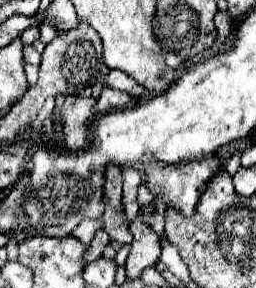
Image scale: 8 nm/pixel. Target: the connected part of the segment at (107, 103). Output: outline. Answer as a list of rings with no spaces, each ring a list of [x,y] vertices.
[[[105,87],[101,97],[97,99],[97,105],[95,105],[95,113],[101,112],[101,115],[106,114],[117,107],[123,109],[127,107],[129,103],[133,101],[131,95],[123,93],[123,91],[117,91],[117,89],[111,89],[111,87]]]

